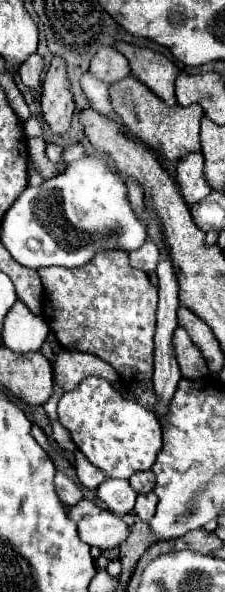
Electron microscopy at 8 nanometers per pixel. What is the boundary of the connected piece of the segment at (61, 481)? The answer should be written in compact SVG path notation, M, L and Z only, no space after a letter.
M57 472L57 476L55 476L55 490L57 490L59 500L65 506L75 506L83 498L81 490L77 488L77 484L65 474L61 474L61 472Z

